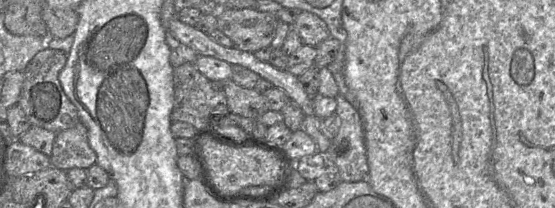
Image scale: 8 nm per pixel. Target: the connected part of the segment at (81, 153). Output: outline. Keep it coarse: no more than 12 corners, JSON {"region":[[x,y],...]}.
{"region":[[82,121],[56,134],[50,160],[64,171],[97,163]]}

